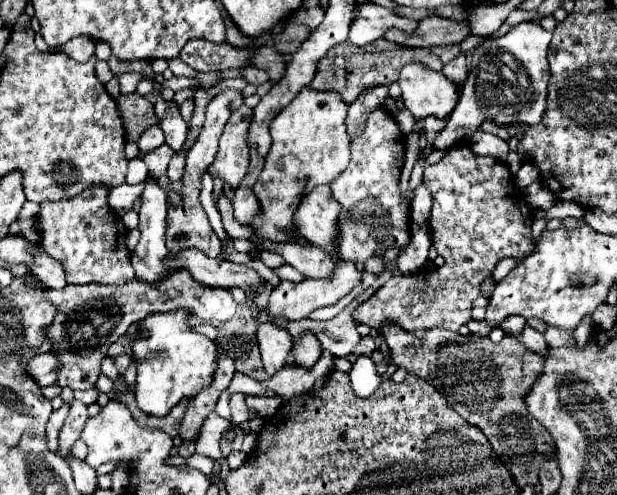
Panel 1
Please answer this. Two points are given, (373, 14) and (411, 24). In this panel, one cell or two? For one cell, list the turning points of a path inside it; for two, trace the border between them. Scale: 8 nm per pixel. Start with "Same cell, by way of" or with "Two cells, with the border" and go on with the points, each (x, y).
Same cell, by way of (381, 22)

